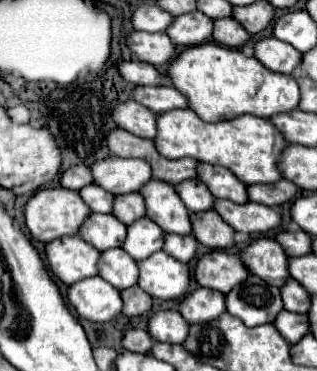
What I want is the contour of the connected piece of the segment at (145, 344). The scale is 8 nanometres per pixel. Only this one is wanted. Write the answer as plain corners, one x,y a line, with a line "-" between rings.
130,329
130,331
126,331
126,335
122,339
124,349
138,351
138,353
148,353
154,343
156,341
150,339
150,333
148,331
142,331
142,329

